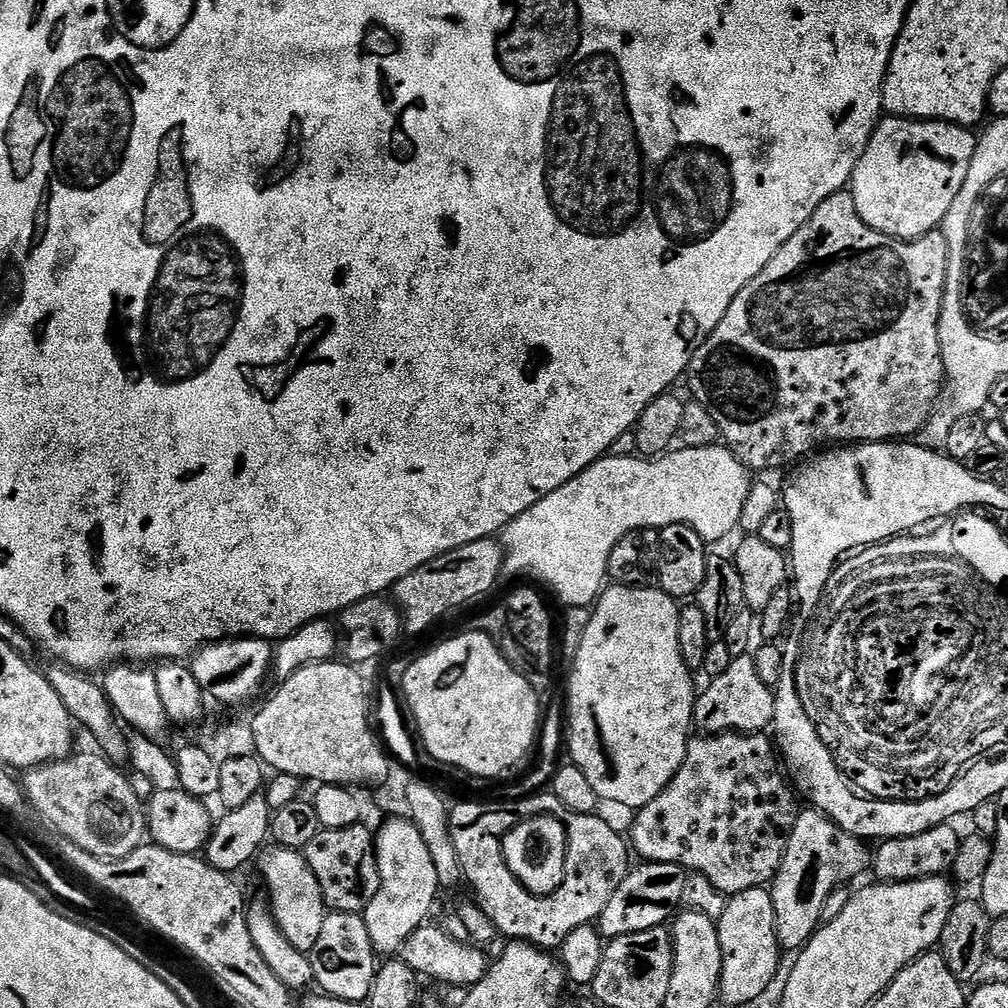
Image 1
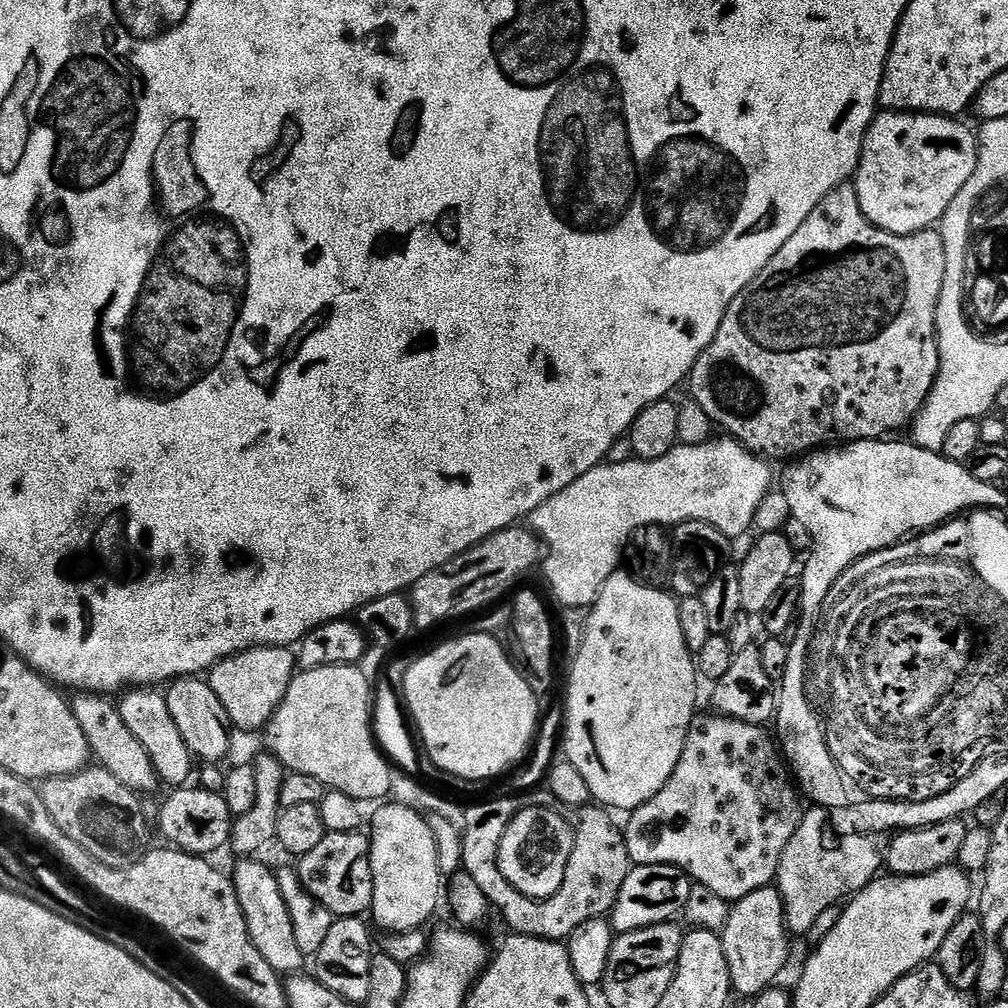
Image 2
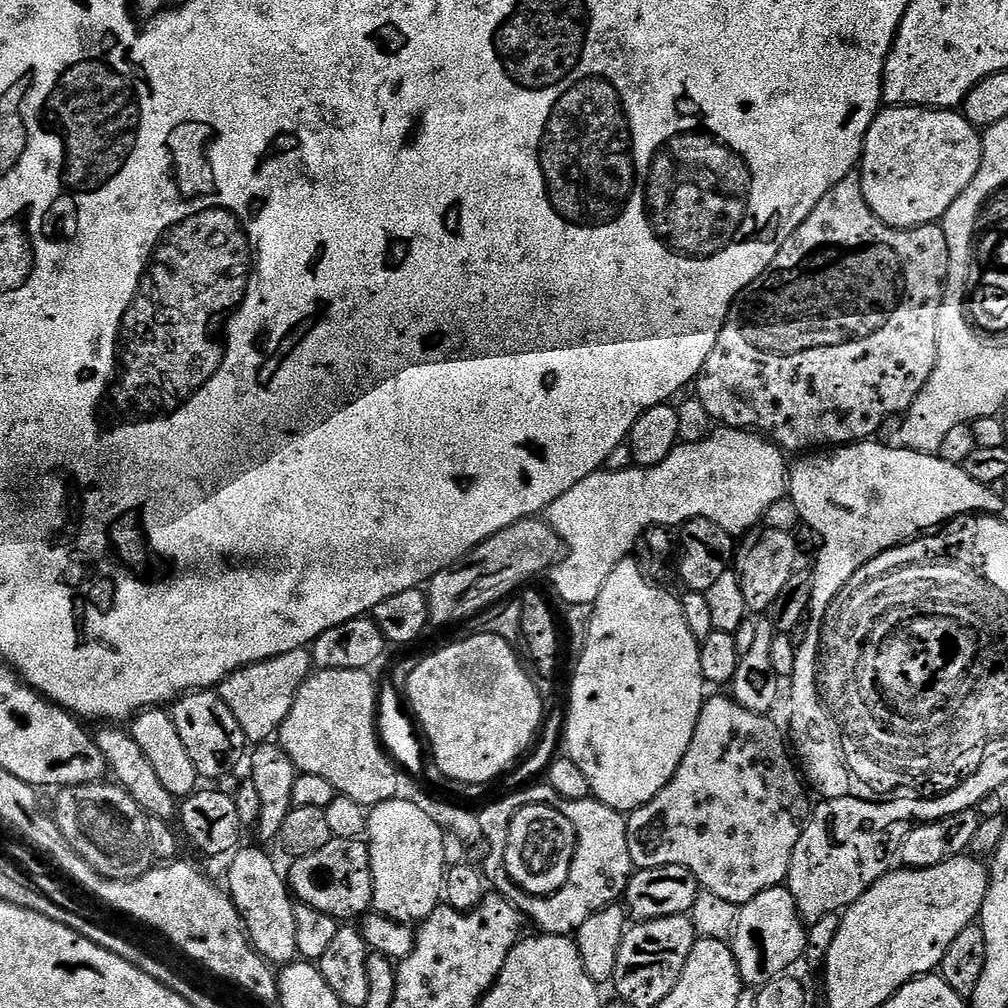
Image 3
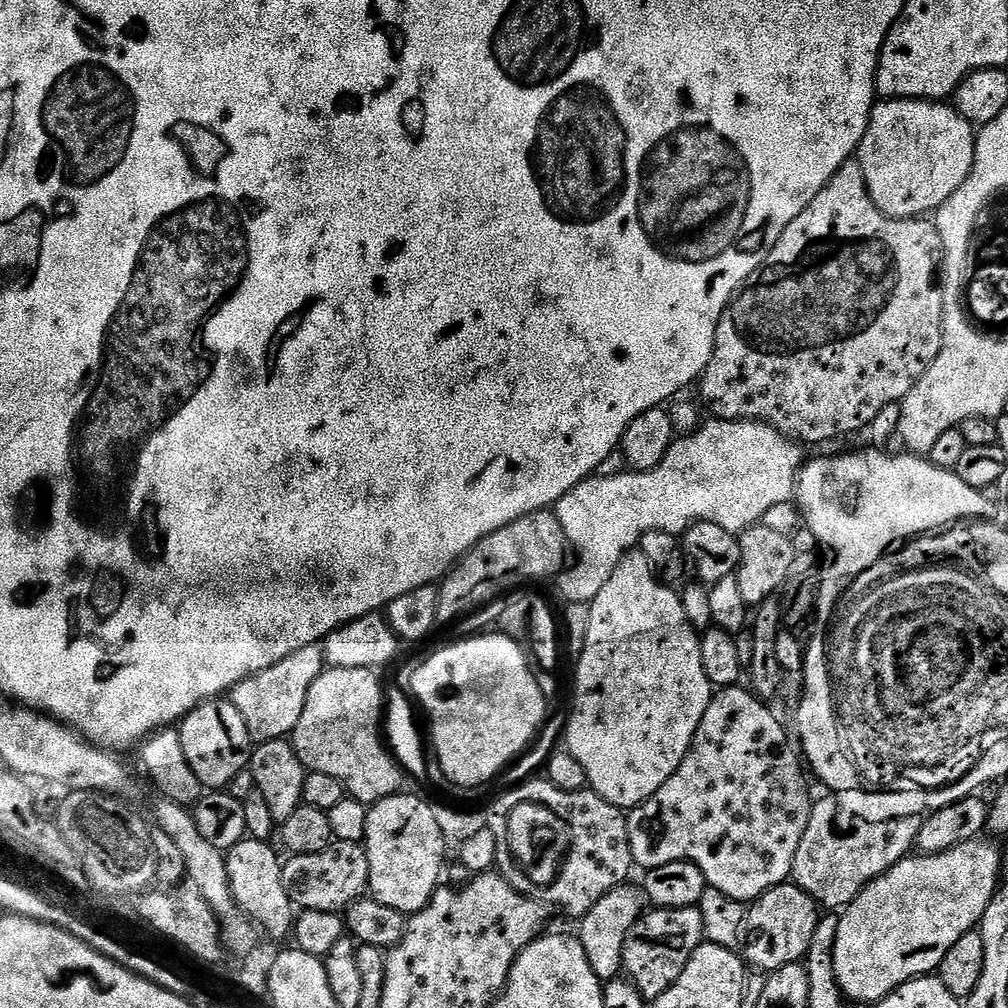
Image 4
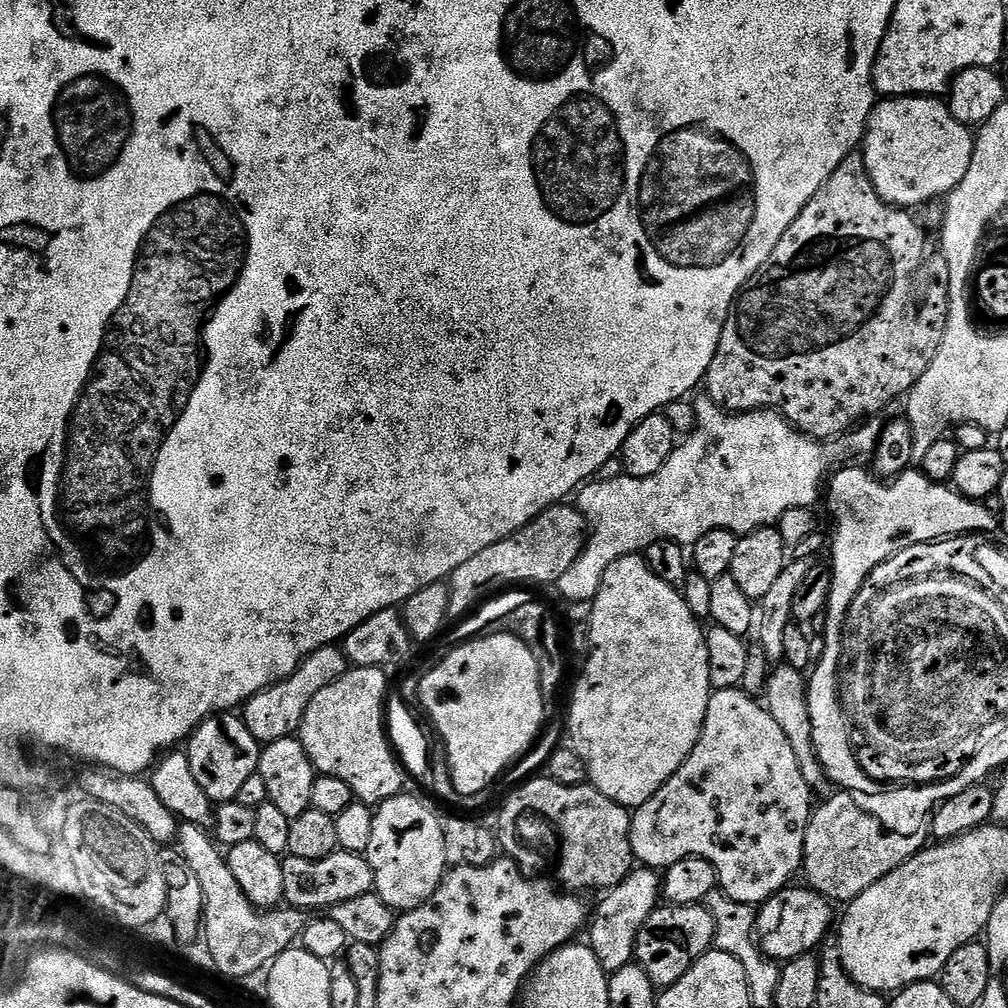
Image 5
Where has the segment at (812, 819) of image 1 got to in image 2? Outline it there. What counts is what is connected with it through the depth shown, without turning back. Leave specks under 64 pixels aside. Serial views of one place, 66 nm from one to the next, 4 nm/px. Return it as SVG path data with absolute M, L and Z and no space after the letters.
M812 806L809 809L809 812L807 809L803 813L794 838L790 838L782 854L782 862L775 879L784 903L784 923L787 924L789 933L793 937L800 936L800 938L807 937L808 931L811 930L811 926L817 921L818 914L822 913L822 910L839 905L855 896L871 880L877 879L885 867L882 844L879 844L874 837L859 836L856 832L850 833L849 836L835 836L828 829L829 809L819 806Z

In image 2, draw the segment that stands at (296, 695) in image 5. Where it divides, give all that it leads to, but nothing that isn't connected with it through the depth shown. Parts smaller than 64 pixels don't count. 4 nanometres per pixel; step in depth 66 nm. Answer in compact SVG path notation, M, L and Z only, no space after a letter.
M291 647L247 648L245 652L219 660L208 669L206 679L210 690L218 694L218 702L222 702L231 727L256 732L259 728L260 731L267 729L268 719L278 710L297 668Z

